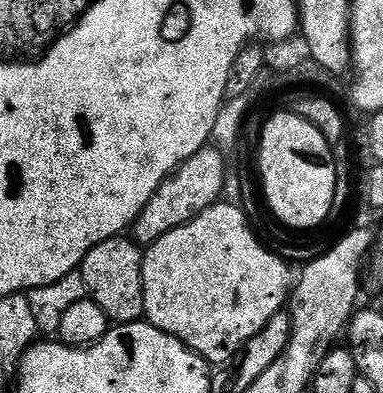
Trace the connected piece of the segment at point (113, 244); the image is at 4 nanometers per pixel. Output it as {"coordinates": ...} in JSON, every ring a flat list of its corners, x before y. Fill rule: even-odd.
{"coordinates":[[119,236,96,244,88,256,84,256,80,271,84,288,90,301,100,304,111,323,137,322,146,313,144,308,144,272,142,256,144,250,130,236]]}

